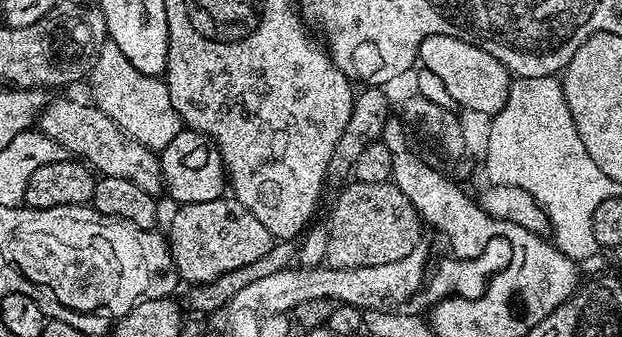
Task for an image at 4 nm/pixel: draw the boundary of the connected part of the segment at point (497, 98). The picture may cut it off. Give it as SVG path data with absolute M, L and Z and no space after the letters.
M430 35L422 39L418 61L423 68L442 79L446 91L450 91L450 99L457 106L461 105L472 113L494 115L506 103L510 84L508 68L498 63L494 55L474 47L474 43L454 39L454 35Z

